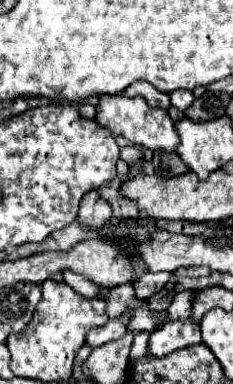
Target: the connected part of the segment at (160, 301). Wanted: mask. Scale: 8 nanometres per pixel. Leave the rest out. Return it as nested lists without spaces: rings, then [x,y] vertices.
[[[161,289],[159,293],[155,293],[151,299],[149,299],[149,307],[153,311],[161,311],[161,309],[167,309],[169,303],[173,299],[173,291],[167,291],[167,289]]]

